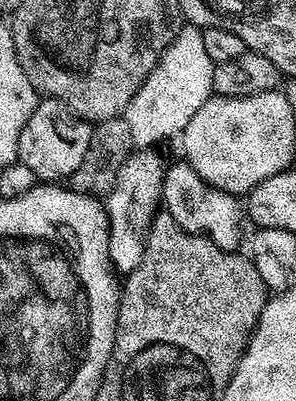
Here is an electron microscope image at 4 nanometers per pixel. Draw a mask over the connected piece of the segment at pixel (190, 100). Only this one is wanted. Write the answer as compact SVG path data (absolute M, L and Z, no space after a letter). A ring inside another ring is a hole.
M187 23L180 29L173 43L167 45L157 67L146 77L142 87L134 93L133 99L130 100L129 107L126 108L123 116L129 125L129 133L132 144L139 149L149 149L155 147L155 144L180 136L190 119L197 113L202 103L205 103L214 89L212 87L212 71L214 65L205 53L203 32L198 26Z

